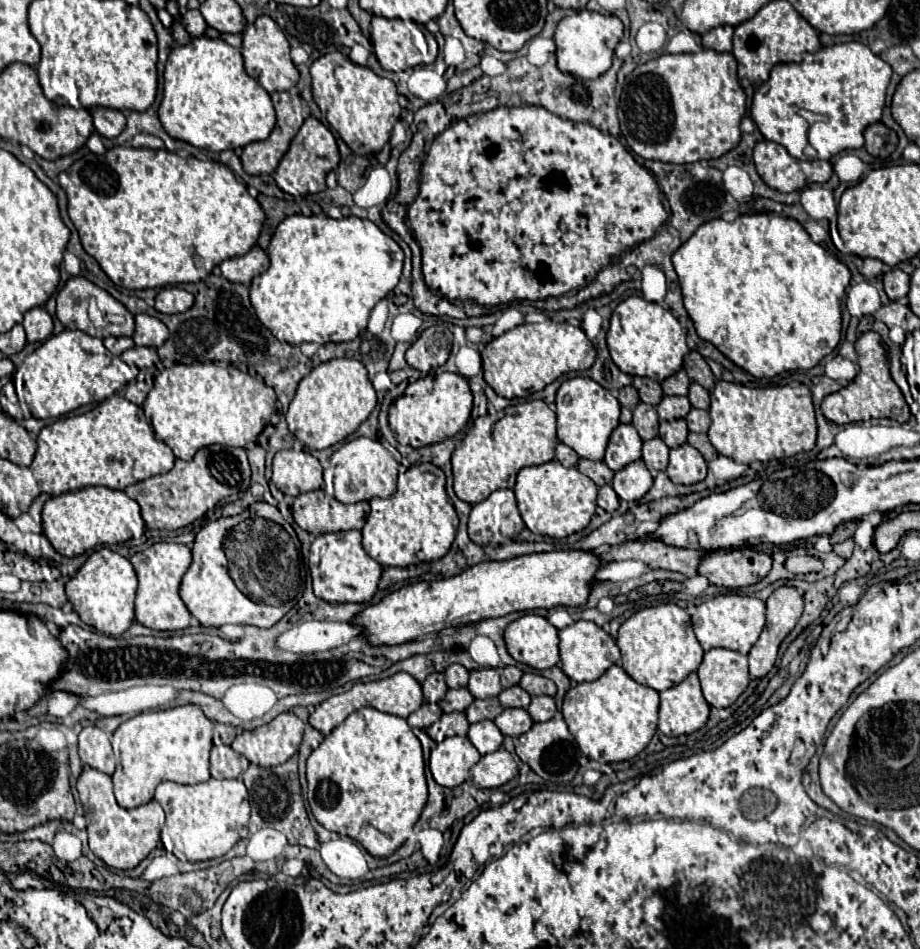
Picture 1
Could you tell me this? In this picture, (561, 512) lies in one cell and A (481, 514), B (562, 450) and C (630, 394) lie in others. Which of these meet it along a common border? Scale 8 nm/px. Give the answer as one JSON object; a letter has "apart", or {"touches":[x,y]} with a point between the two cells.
{"A":{"touches":[518,508]},"B":{"touches":[563,465]},"C":"apart"}

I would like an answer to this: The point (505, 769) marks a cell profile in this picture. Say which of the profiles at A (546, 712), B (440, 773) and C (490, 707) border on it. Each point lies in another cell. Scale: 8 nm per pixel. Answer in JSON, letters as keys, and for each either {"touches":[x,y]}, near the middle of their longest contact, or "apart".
{"A":"apart","B":{"touches":[473,766]},"C":"apart"}

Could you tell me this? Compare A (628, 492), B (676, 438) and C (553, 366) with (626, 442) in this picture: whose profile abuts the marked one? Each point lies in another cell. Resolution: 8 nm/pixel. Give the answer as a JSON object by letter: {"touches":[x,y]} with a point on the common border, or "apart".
{"A":{"touches":[627,464]},"B":"apart","C":"apart"}

